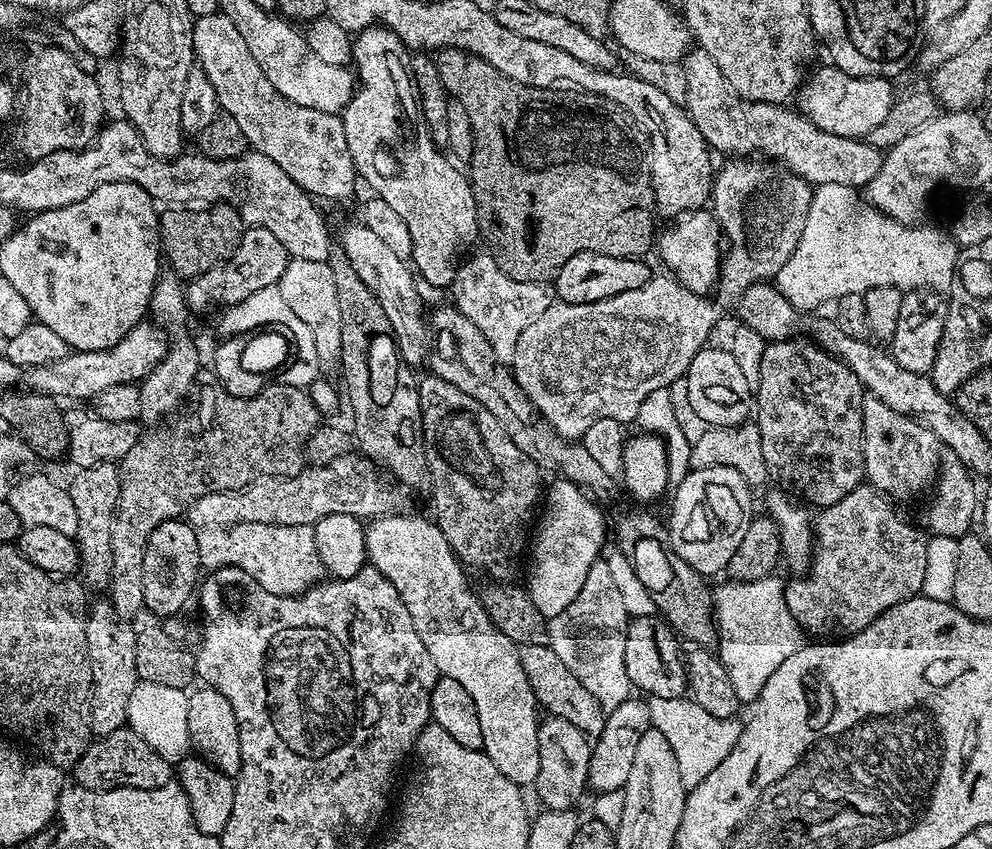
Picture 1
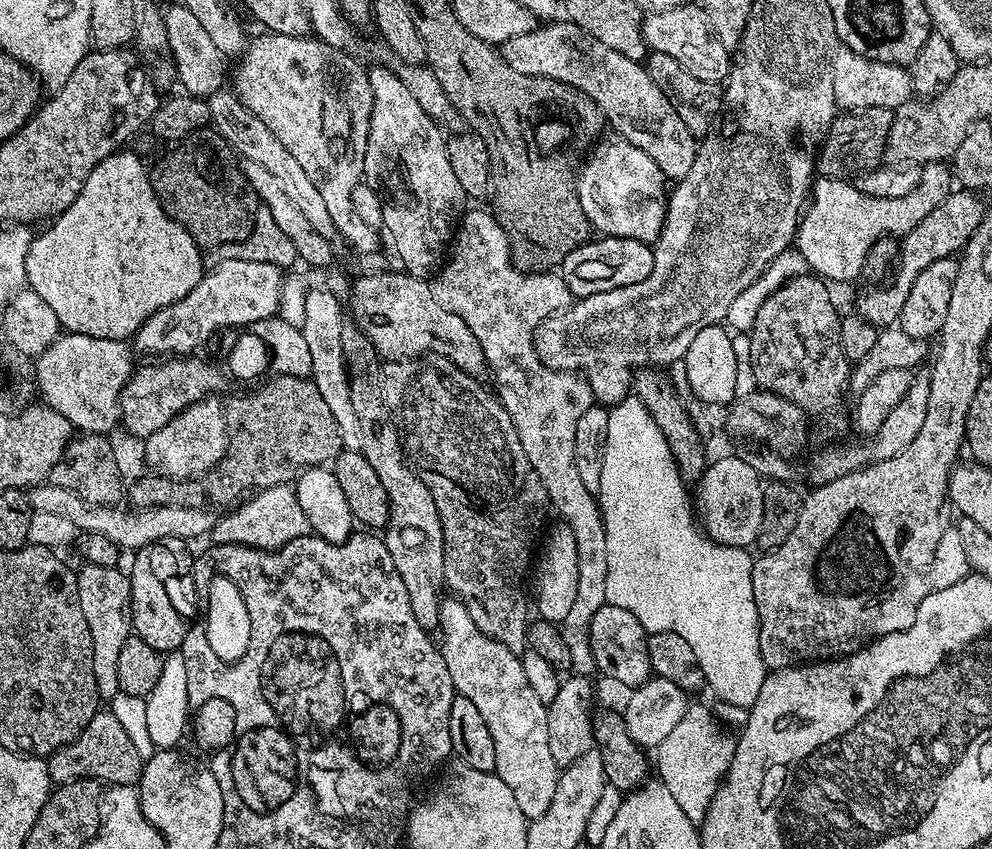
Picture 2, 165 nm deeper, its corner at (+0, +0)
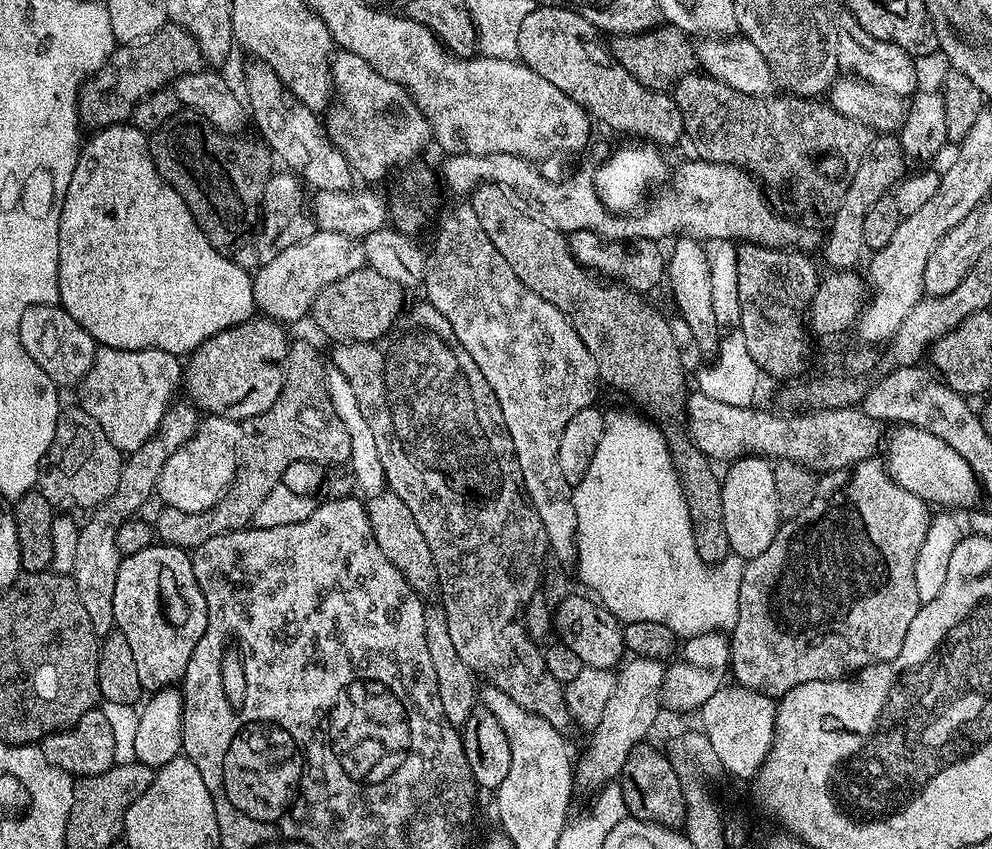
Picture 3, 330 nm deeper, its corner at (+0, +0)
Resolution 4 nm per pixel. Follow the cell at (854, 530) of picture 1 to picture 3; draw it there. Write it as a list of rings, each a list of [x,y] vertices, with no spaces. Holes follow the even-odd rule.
[[[879,459],[862,460],[851,471],[841,470],[821,475],[811,502],[797,516],[785,519],[776,532],[774,542],[770,542],[770,546],[766,546],[758,558],[745,563],[742,586],[738,590],[738,614],[730,632],[731,679],[736,679],[733,681],[741,689],[779,698],[794,690],[794,686],[819,680],[842,680],[872,664],[898,658],[898,650],[902,650],[902,642],[906,642],[906,630],[910,630],[910,622],[914,622],[914,614],[918,614],[921,606],[914,586],[914,562],[918,556],[918,546],[922,546],[922,538],[928,529],[929,519],[929,505],[895,484]]]

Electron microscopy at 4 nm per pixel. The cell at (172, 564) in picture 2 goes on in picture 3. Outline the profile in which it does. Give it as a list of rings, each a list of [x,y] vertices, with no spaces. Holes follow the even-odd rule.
[[[153,542],[146,550],[121,559],[118,566],[118,582],[114,582],[115,631],[126,634],[134,663],[138,666],[138,682],[145,693],[156,692],[167,684],[179,685],[184,679],[190,656],[198,646],[198,640],[206,634],[208,603],[194,578],[192,557],[185,549],[174,548],[163,542]]]

